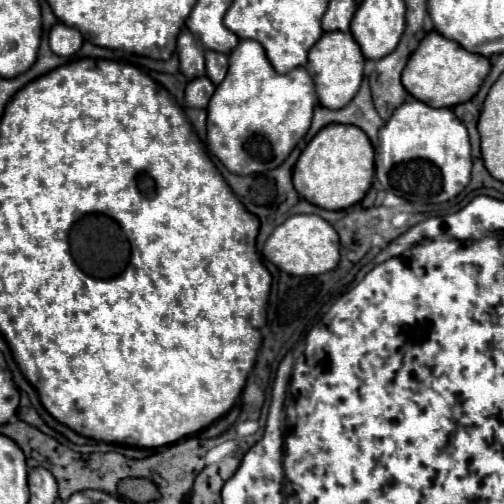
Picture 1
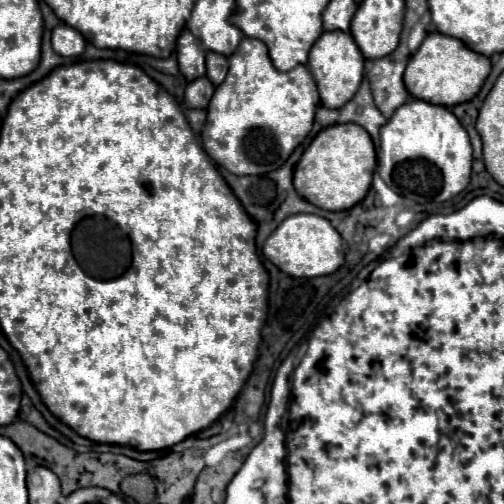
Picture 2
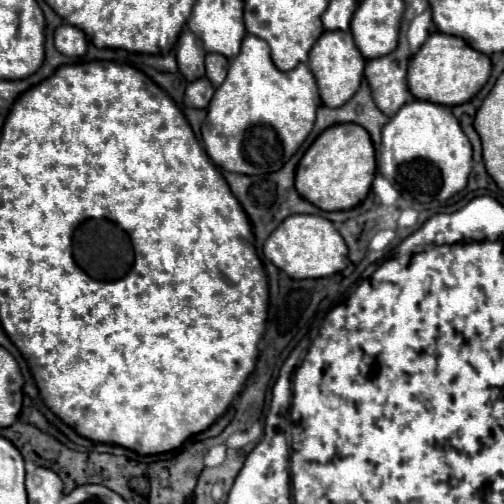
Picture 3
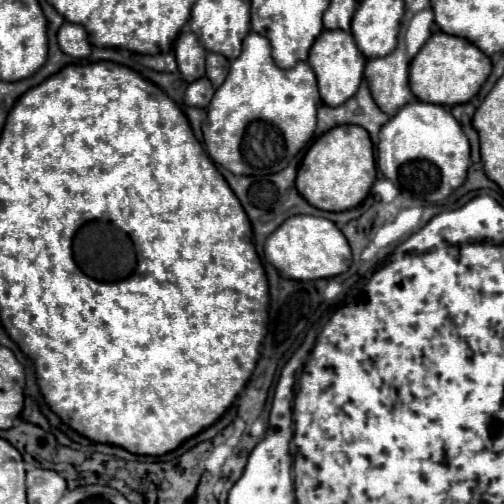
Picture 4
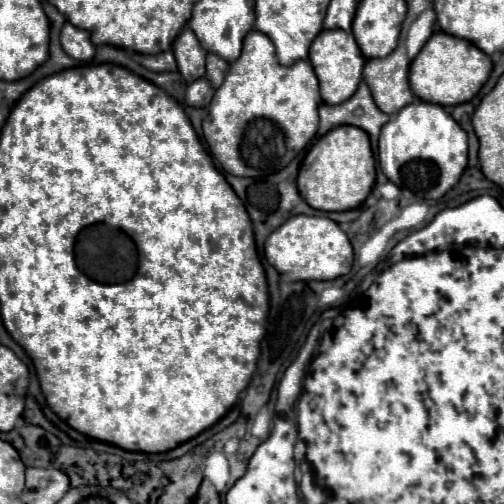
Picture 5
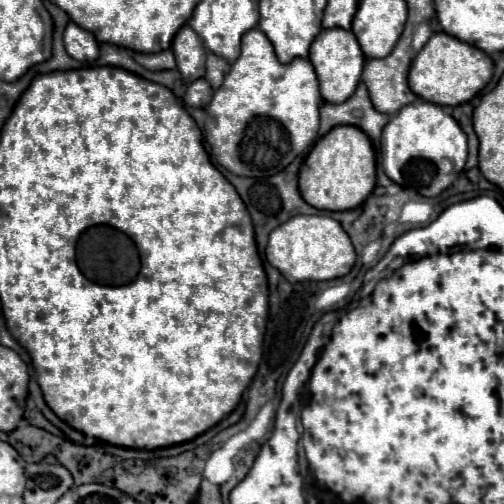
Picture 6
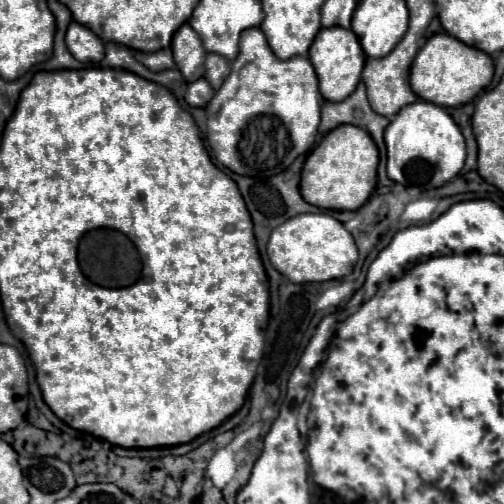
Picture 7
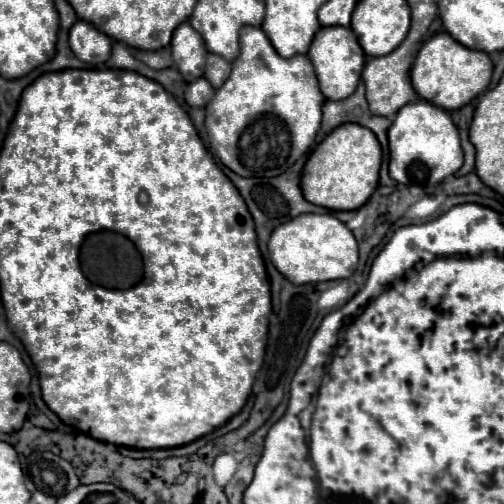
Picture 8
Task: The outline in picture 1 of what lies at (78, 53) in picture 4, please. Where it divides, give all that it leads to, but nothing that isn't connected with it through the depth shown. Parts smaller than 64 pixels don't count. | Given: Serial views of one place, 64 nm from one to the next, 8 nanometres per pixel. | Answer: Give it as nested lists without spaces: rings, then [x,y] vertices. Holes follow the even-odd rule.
[[[62,22],[54,24],[50,30],[50,48],[56,56],[72,56],[82,46],[80,30],[66,26]]]

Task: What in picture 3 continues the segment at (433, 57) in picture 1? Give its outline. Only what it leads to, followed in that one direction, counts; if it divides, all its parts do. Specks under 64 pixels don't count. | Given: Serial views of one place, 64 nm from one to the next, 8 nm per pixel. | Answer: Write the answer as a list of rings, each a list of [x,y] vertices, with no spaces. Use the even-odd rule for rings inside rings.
[[[442,32],[430,34],[422,48],[412,56],[408,66],[408,88],[418,100],[428,100],[442,106],[458,106],[470,102],[490,76],[490,58],[474,48],[468,48],[464,40]]]

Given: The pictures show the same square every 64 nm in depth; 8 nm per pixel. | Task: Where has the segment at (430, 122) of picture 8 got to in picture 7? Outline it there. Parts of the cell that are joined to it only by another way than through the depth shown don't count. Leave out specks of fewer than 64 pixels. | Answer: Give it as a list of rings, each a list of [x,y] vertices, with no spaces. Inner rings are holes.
[[[426,100],[404,106],[384,130],[384,142],[388,152],[388,178],[402,186],[414,186],[420,192],[450,182],[466,160],[466,142],[458,124],[442,106]]]

